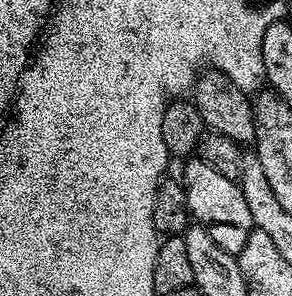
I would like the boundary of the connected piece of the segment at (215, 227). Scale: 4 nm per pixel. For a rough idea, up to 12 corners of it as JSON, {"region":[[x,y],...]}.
{"region":[[190,157],[179,174],[192,221],[223,252],[255,227],[240,185]]}

